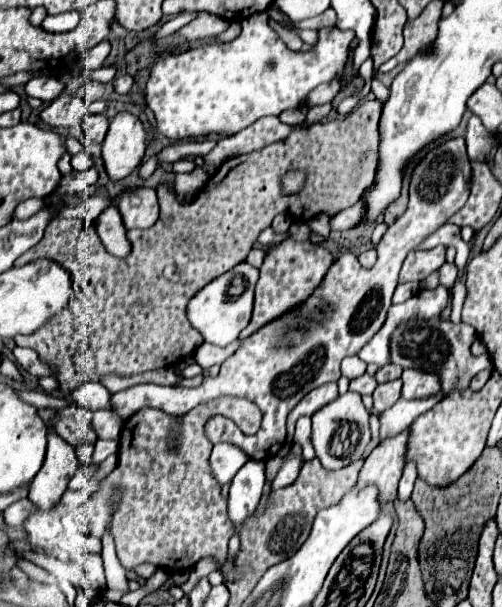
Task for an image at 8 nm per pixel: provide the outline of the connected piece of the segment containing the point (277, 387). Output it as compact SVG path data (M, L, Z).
M452 138L442 142L438 148L428 150L422 160L414 166L412 170L412 178L410 178L410 200L408 200L408 208L406 212L388 228L388 232L382 236L382 240L378 242L376 250L378 250L378 262L374 264L372 270L366 270L362 266L356 266L356 256L354 254L342 254L332 268L328 270L322 286L316 288L316 292L312 294L312 298L308 298L308 304L298 306L296 310L290 310L288 314L284 314L284 318L278 318L276 322L270 322L268 326L260 328L256 334L252 334L250 338L246 338L240 346L240 350L230 356L222 366L220 366L220 374L218 376L210 376L206 372L202 372L202 384L194 387L174 387L174 386L158 386L158 384L140 384L134 388L128 388L124 392L116 392L110 396L110 404L112 410L126 420L128 416L136 414L138 410L142 410L144 406L150 408L158 408L164 414L168 414L170 418L179 418L182 415L196 408L200 402L212 400L216 396L238 396L238 398L246 398L250 402L254 402L260 412L262 412L262 426L254 436L246 436L242 434L242 430L228 418L210 418L210 442L218 444L218 442L230 442L236 444L238 448L242 448L244 452L252 460L268 460L277 455L278 450L284 446L286 440L286 416L290 414L290 410L314 388L326 384L326 382L336 382L340 378L340 362L346 356L356 356L362 346L380 330L380 326L386 320L388 308L390 308L390 300L394 294L394 288L398 284L398 272L400 266L406 258L406 254L410 250L414 250L426 236L430 236L434 230L438 230L452 214L456 214L468 200L468 178L470 178L470 160L466 156L466 144L464 138Z

